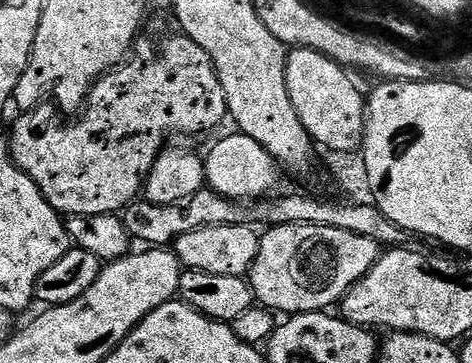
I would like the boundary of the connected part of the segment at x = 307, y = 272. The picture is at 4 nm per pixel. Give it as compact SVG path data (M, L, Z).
M317 224L277 225L266 229L260 237L259 250L247 279L256 301L277 314L299 315L320 312L338 305L344 296L376 264L381 246L375 240L351 231Z

